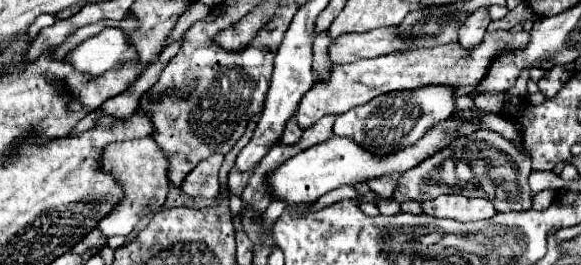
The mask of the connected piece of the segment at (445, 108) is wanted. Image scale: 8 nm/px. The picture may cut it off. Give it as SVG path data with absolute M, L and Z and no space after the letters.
M430 85L410 91L392 91L374 97L370 103L354 107L334 121L334 133L340 137L350 137L360 147L378 157L396 153L398 149L410 147L420 141L430 127L438 121L446 121L454 111L454 91L444 85Z

